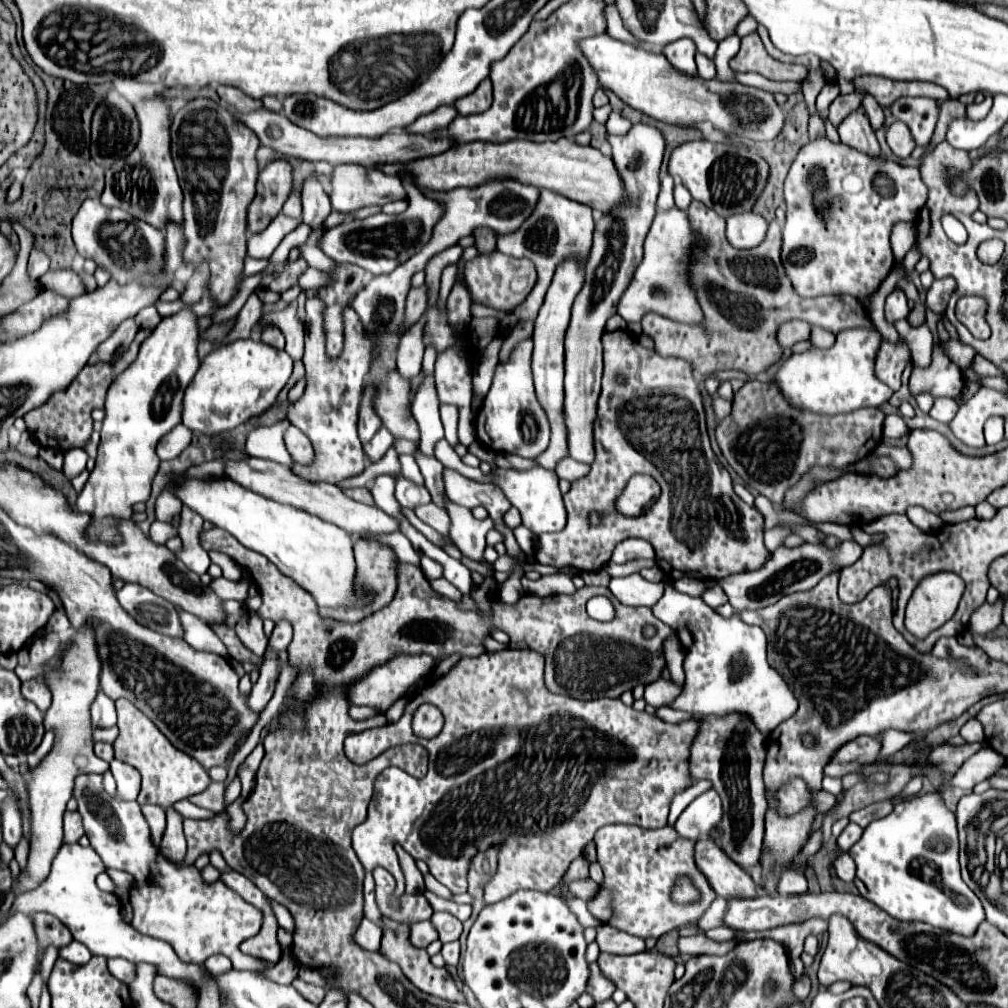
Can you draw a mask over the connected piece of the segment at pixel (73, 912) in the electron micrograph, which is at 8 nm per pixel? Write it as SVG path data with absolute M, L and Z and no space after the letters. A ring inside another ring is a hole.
M63 844L57 856L53 858L51 874L49 878L33 892L21 894L13 900L9 912L5 918L15 914L17 910L23 914L33 914L33 912L49 912L57 916L73 934L75 940L83 942L91 954L101 954L107 958L125 958L131 962L151 962L159 966L159 974L171 976L171 978L183 978L191 982L197 990L201 986L203 972L197 964L185 964L177 958L173 952L171 944L165 940L157 940L153 936L145 936L137 932L131 924L127 924L121 918L121 902L115 894L101 892L95 884L97 874L105 870L99 854L87 846L77 846L77 844Z

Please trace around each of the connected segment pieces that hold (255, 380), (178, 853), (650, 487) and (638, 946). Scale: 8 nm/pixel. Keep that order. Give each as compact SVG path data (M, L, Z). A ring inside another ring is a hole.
M235 340L215 348L199 366L195 378L185 390L183 424L195 434L223 434L255 414L263 414L287 384L293 372L293 360L265 342Z
M167 808L167 830L161 840L161 850L173 862L181 862L187 854L187 842L183 834L183 816L179 812L173 812L173 808Z
M635 474L631 482L627 482L623 494L617 498L615 508L625 516L639 516L651 502L659 496L659 484L651 476Z
M601 924L595 930L597 930L599 948L609 954L629 955L645 950L645 940L635 938L623 930L617 930L607 924Z

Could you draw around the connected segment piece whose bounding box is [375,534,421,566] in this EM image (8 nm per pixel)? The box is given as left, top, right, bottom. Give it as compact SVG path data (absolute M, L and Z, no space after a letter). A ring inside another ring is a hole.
M389 534L387 538L375 538L375 540L391 546L401 562L409 562L409 564L413 564L413 566L421 566L421 564L419 564L419 558L421 558L419 552L411 546L411 542L409 542L403 534Z

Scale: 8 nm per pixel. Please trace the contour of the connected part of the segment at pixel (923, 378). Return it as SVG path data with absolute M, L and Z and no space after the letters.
M943 342L933 344L933 356L931 364L927 368L913 366L911 380L909 380L909 392L911 396L919 396L923 392L931 394L933 398L959 398L963 390L963 372L961 368L951 362L951 358L943 352Z

